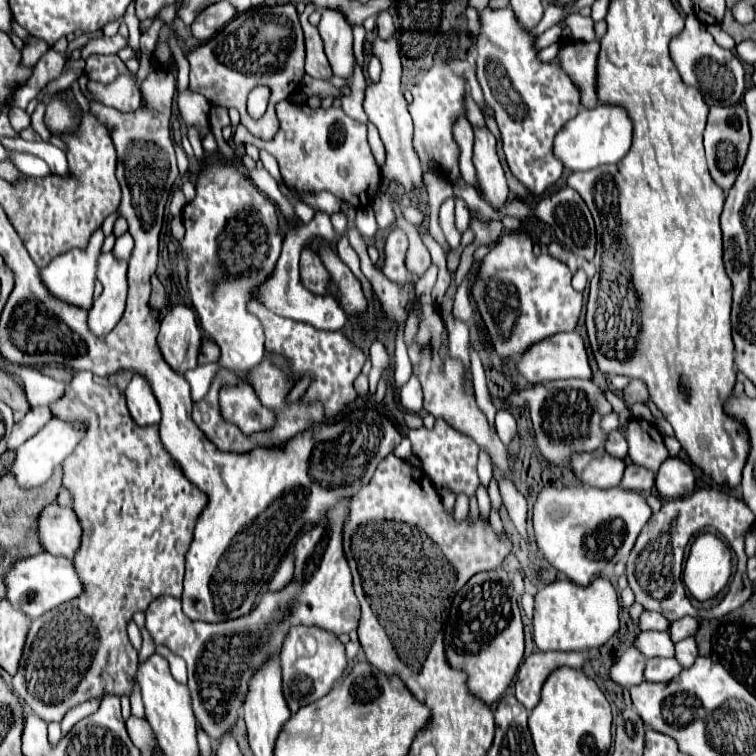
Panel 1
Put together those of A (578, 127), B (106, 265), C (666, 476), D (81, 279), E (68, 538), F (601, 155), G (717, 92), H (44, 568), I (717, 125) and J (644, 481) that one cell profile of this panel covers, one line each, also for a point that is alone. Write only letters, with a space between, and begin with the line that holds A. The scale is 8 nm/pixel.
A F
B
C
D
E
G
H
I
J

